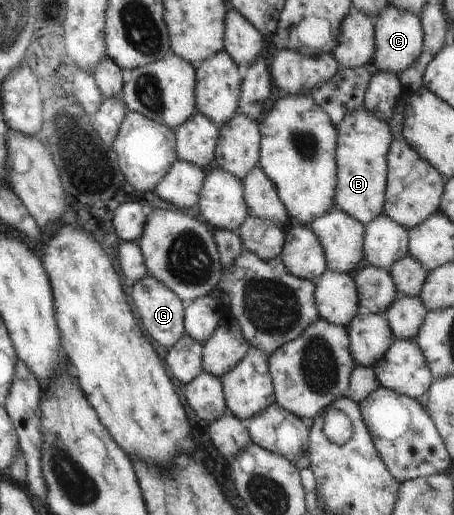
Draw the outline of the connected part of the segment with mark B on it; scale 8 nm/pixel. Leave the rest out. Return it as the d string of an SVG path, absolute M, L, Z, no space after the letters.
M365 107L353 110L337 127L337 187L335 207L356 219L364 227L383 214L387 177L387 154L391 133L387 122Z

